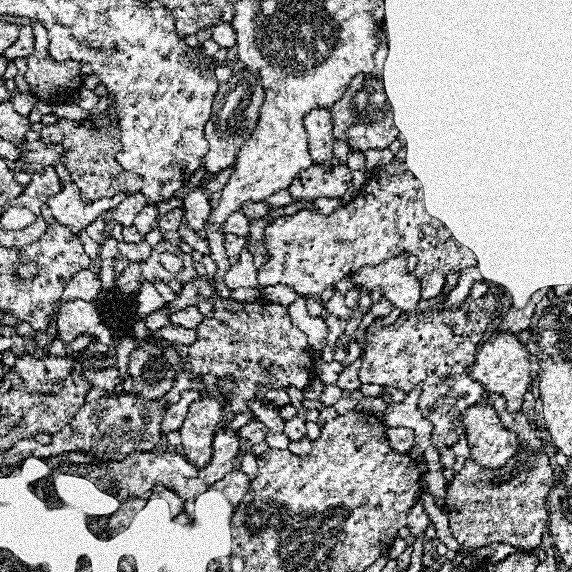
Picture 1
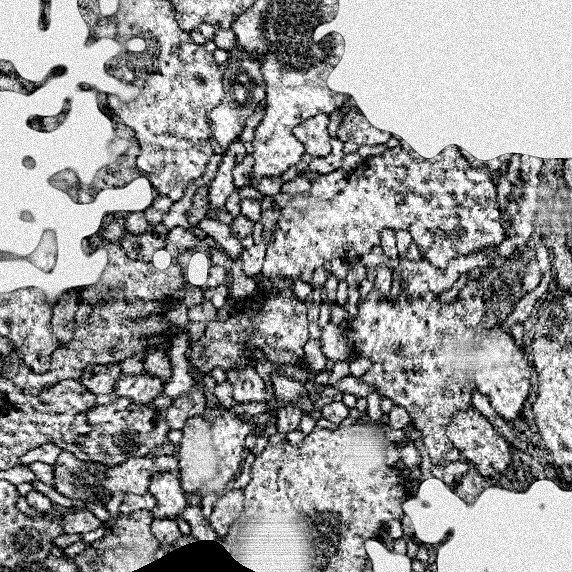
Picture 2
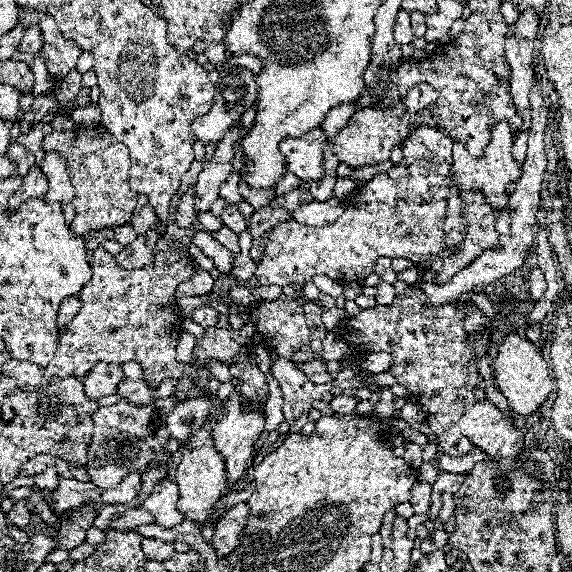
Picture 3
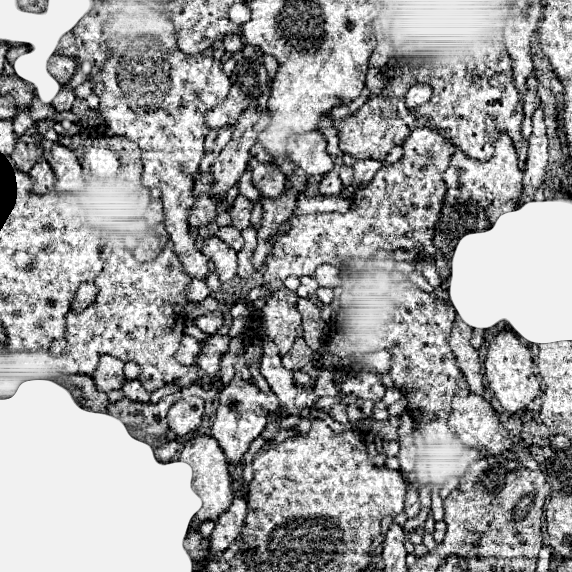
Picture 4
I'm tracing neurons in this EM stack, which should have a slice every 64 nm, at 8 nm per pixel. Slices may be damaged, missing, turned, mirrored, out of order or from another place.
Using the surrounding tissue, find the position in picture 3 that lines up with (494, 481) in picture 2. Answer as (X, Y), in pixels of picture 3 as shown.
(504, 470)

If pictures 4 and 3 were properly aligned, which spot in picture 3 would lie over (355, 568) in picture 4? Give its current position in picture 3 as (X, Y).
(359, 556)

